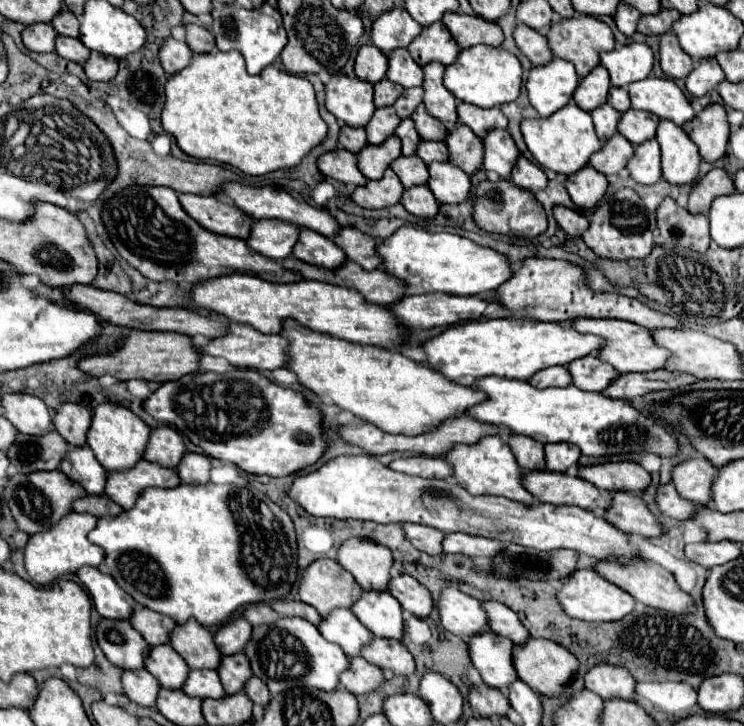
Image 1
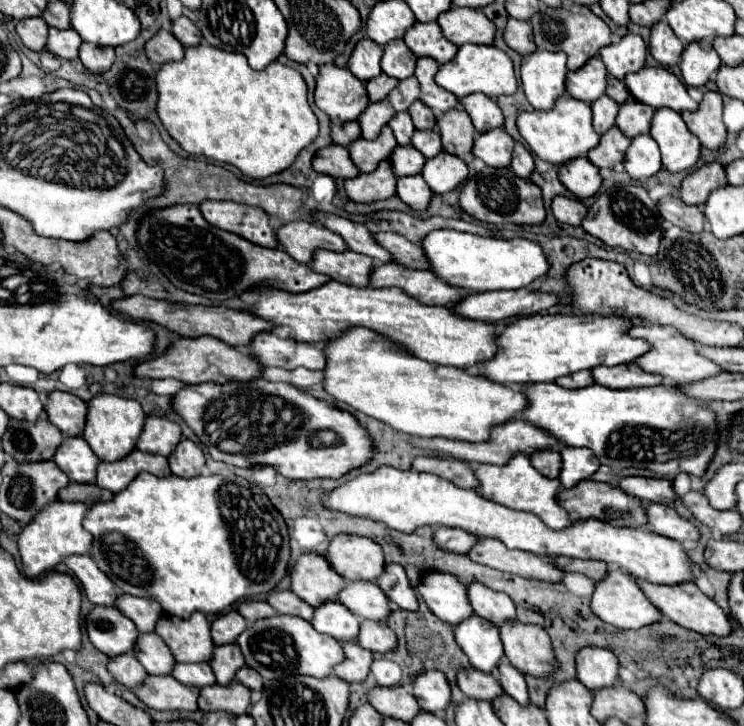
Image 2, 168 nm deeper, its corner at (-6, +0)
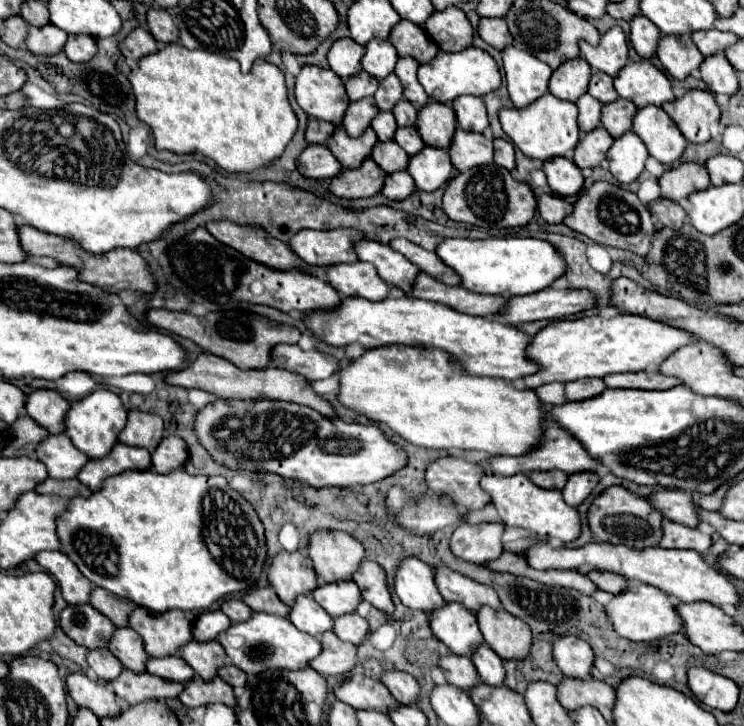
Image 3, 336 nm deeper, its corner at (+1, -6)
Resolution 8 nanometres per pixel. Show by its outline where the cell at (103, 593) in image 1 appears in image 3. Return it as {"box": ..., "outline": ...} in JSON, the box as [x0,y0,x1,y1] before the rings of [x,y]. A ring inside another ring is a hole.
{"box":[36,552,94,604],"outline":[[[40,552],[40,556],[36,556],[36,562],[56,580],[62,598],[68,604],[86,604],[90,600],[94,584],[78,572],[76,564],[72,564],[64,552]]]}

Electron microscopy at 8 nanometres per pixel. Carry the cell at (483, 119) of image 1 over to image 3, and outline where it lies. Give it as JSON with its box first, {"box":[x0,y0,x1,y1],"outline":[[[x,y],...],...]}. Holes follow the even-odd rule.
{"box":[452,96,488,132],"outline":[[[458,96],[452,102],[452,108],[456,112],[456,120],[462,130],[484,132],[488,128],[488,116],[486,116],[486,106],[484,106],[482,98]]]}

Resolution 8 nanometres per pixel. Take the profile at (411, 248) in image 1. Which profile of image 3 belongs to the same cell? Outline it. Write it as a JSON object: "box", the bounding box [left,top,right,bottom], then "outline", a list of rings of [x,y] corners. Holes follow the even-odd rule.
{"box":[436,238,566,298],"outline":[[[448,238],[440,242],[436,254],[462,276],[464,288],[480,294],[500,294],[504,298],[546,290],[566,274],[562,252],[540,238]]]}

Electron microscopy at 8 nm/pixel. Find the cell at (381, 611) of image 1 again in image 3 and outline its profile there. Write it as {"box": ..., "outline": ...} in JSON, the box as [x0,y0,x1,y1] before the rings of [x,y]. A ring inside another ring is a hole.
{"box":[310,580,360,618],"outline":[[[342,580],[340,584],[322,584],[310,594],[332,618],[354,612],[360,604],[360,590],[352,580]]]}

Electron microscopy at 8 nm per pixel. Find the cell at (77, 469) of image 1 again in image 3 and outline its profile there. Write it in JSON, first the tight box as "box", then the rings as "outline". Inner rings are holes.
{"box":[36,434,88,478],"outline":[[[66,434],[46,436],[36,448],[36,456],[46,464],[50,478],[74,478],[80,468],[88,462],[88,456],[74,448],[72,440]]]}

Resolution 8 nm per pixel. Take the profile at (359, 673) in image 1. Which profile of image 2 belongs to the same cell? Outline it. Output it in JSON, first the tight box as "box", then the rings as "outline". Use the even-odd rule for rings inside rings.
{"box":[333,642,373,682],"outline":[[[345,642],[343,650],[347,658],[345,662],[337,664],[333,672],[345,682],[365,682],[367,674],[371,672],[373,652],[363,650],[359,644],[353,644],[353,642]]]}

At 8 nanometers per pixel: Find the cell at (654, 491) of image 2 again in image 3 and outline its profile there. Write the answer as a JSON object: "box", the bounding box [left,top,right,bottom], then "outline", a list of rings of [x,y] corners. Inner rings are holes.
{"box":[650,490,700,528],"outline":[[[662,490],[658,494],[652,494],[650,502],[660,508],[660,512],[678,524],[684,526],[692,526],[698,528],[700,518],[696,518],[696,504],[692,500],[690,492],[682,492],[682,490]]]}

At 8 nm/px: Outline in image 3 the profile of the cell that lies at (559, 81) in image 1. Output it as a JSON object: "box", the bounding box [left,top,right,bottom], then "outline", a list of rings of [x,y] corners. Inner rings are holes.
{"box":[502,46,552,108],"outline":[[[508,46],[502,50],[502,64],[508,96],[516,108],[524,108],[548,92],[552,68],[536,60],[530,52]]]}

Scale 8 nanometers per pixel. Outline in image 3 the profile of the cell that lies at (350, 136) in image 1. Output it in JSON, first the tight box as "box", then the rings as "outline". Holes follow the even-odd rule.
{"box":[306,118,334,144],"outline":[[[310,118],[308,126],[306,126],[306,142],[314,142],[314,144],[324,144],[326,138],[334,132],[334,126],[324,122],[324,120],[316,120]]]}

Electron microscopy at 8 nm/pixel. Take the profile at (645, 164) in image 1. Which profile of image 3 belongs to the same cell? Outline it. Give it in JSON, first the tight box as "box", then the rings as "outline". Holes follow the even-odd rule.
{"box":[606,132,646,182],"outline":[[[634,132],[616,138],[606,156],[610,162],[610,172],[618,182],[634,182],[644,170],[646,158],[646,144]]]}

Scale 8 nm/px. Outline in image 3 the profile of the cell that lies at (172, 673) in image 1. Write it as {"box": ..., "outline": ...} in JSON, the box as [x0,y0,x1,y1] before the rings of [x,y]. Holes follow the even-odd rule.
{"box":[108,628,148,672],"outline":[[[116,628],[110,636],[108,650],[124,664],[124,668],[132,672],[144,672],[146,670],[146,658],[148,654],[144,652],[144,644],[140,636],[130,628]]]}

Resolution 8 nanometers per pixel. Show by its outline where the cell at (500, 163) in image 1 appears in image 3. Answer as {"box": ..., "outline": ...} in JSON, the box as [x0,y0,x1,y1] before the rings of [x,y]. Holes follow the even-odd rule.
{"box":[448,128,494,170],"outline":[[[456,128],[452,144],[448,148],[448,156],[452,158],[456,170],[468,170],[474,166],[490,164],[492,154],[494,154],[492,140],[476,132],[464,132],[462,128]]]}

